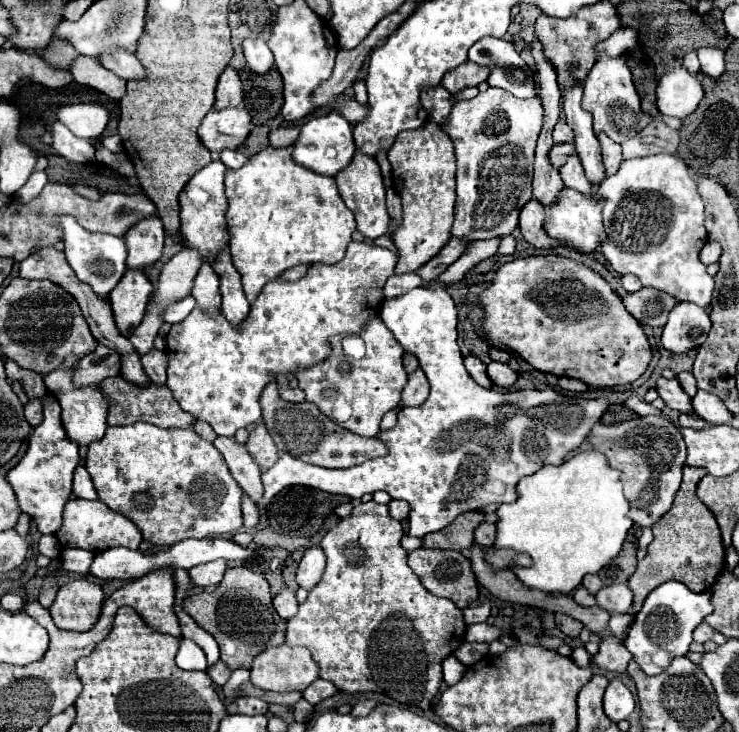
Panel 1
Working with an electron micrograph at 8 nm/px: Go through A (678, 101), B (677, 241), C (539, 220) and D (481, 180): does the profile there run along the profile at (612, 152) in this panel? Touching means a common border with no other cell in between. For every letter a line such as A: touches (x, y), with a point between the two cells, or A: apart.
A: apart
B: touches (616, 172)
C: apart
D: apart

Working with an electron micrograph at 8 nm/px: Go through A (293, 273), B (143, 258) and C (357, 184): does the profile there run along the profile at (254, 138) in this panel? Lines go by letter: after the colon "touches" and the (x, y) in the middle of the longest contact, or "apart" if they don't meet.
A: apart
B: apart
C: apart

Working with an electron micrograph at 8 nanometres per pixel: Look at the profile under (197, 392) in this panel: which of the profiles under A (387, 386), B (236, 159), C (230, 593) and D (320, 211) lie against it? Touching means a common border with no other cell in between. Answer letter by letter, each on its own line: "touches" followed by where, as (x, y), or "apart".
A: touches (330, 346)
B: apart
C: apart
D: touches (333, 263)

